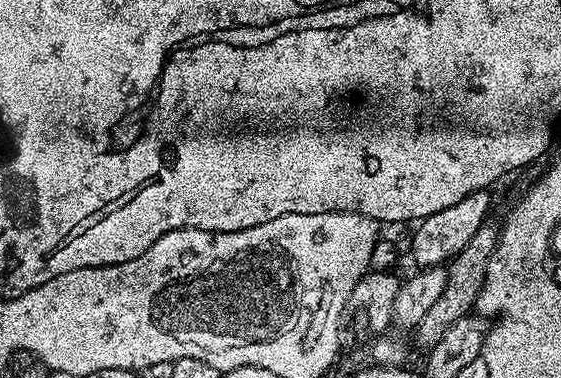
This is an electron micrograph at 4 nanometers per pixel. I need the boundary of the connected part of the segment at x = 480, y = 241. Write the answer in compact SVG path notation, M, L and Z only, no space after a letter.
M485 223L474 231L474 239L458 251L458 255L452 258L446 265L446 285L442 290L442 295L431 304L430 311L423 315L422 321L414 328L416 334L416 345L422 351L429 351L445 335L447 328L452 323L457 323L458 319L473 312L476 300L480 294L480 288L486 277L486 267L490 263L490 255L494 255L494 247L500 238L500 225Z

